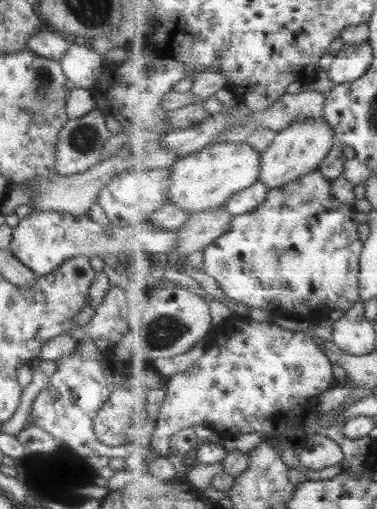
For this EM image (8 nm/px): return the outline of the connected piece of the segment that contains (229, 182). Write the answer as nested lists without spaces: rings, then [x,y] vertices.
[[[218,141],[208,144],[202,151],[182,156],[170,169],[170,203],[196,214],[224,207],[233,196],[258,183],[263,171],[263,155],[247,141]]]

